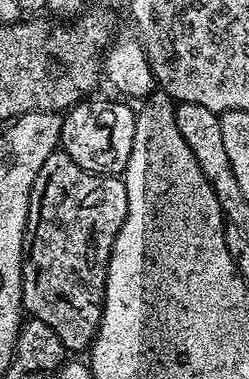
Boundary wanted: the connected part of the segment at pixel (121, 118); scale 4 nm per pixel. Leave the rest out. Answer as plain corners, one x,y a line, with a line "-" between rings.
87,98
75,104
62,116
61,151
66,152
76,166
100,176
125,173
128,158
132,154
132,138
136,138
135,109
117,99
94,99

